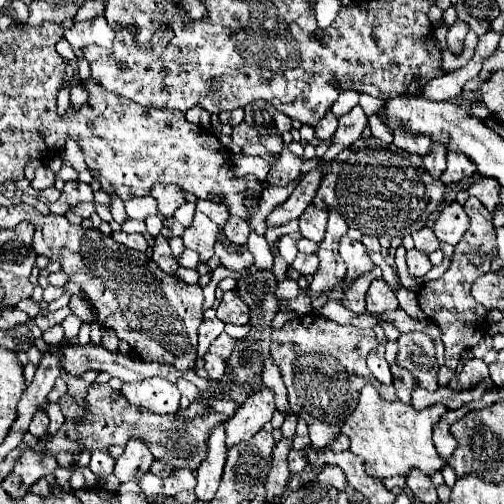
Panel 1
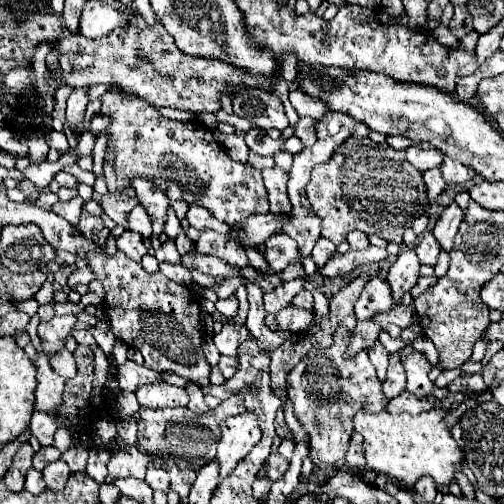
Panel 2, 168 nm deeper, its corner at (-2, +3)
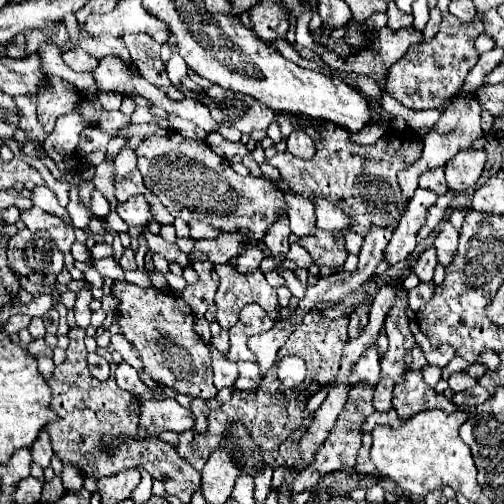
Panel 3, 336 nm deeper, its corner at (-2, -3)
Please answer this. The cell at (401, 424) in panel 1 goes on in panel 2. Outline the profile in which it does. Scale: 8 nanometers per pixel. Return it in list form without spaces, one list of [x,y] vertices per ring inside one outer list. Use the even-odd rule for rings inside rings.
[[[359,410],[359,414],[353,418],[353,428],[363,436],[367,468],[399,480],[407,488],[411,488],[421,476],[431,476],[437,484],[451,484],[455,480],[455,466],[461,462],[463,452],[447,426],[441,422],[445,416],[447,410],[429,410],[417,416],[407,412],[389,414],[387,410]]]

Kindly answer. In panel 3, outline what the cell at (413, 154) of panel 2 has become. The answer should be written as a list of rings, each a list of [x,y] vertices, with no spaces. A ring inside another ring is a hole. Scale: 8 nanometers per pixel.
[[[435,168],[435,170],[429,170],[425,172],[421,178],[419,178],[419,186],[421,188],[427,188],[431,192],[435,192],[437,196],[441,194],[447,194],[447,184],[445,184],[445,174],[443,174],[443,168]]]

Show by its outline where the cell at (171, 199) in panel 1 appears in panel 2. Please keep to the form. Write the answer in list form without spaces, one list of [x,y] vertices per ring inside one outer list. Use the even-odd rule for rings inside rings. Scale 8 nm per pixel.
[[[135,178],[133,188],[135,188],[137,198],[141,200],[143,208],[151,216],[151,220],[159,222],[159,224],[165,224],[167,210],[169,210],[167,194],[163,194],[163,190],[159,186],[155,186],[153,182],[147,182],[145,178]]]

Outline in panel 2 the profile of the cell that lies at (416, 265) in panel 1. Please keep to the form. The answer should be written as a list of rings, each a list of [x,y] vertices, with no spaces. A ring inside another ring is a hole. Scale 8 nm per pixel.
[[[403,250],[397,256],[397,260],[391,264],[387,282],[393,290],[395,304],[399,304],[399,298],[415,286],[415,282],[419,278],[419,268],[421,268],[421,262],[419,262],[415,250]]]

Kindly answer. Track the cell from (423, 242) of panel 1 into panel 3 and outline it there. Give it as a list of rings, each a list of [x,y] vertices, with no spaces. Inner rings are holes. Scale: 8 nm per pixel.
[[[427,248],[421,252],[419,260],[415,262],[413,266],[413,272],[417,274],[417,278],[421,282],[431,282],[433,280],[433,270],[437,266],[437,260],[435,260],[435,248]]]

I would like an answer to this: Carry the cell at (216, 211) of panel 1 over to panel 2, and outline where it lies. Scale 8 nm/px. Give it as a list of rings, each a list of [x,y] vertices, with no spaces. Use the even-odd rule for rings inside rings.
[[[191,204],[189,206],[189,212],[187,212],[187,220],[193,228],[197,230],[203,230],[203,228],[211,228],[219,234],[227,234],[231,228],[225,224],[225,222],[219,222],[213,214],[209,214],[207,210],[203,210],[203,206],[195,206]]]

